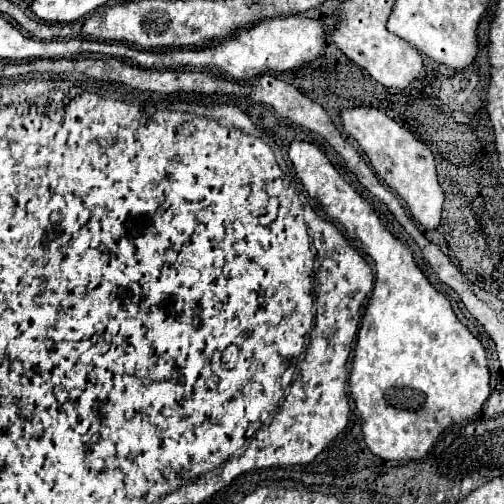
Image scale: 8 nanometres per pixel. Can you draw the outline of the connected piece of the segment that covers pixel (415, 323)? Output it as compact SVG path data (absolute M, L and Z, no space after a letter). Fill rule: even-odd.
M291 142L289 158L307 194L321 204L325 214L329 214L345 228L353 246L369 254L375 262L375 286L371 292L371 300L365 308L361 330L357 334L357 346L355 346L353 366L349 376L351 396L355 400L357 414L363 418L361 422L363 440L367 448L381 460L395 460L395 462L421 460L427 456L433 444L437 444L439 440L437 436L451 424L473 418L487 402L491 388L489 388L485 348L457 320L457 316L449 306L449 300L425 280L409 248L405 248L395 236L389 234L389 230L381 224L379 216L371 210L369 202L365 202L351 188L351 184L347 184L341 178L341 174L331 166L327 156L315 144Z

